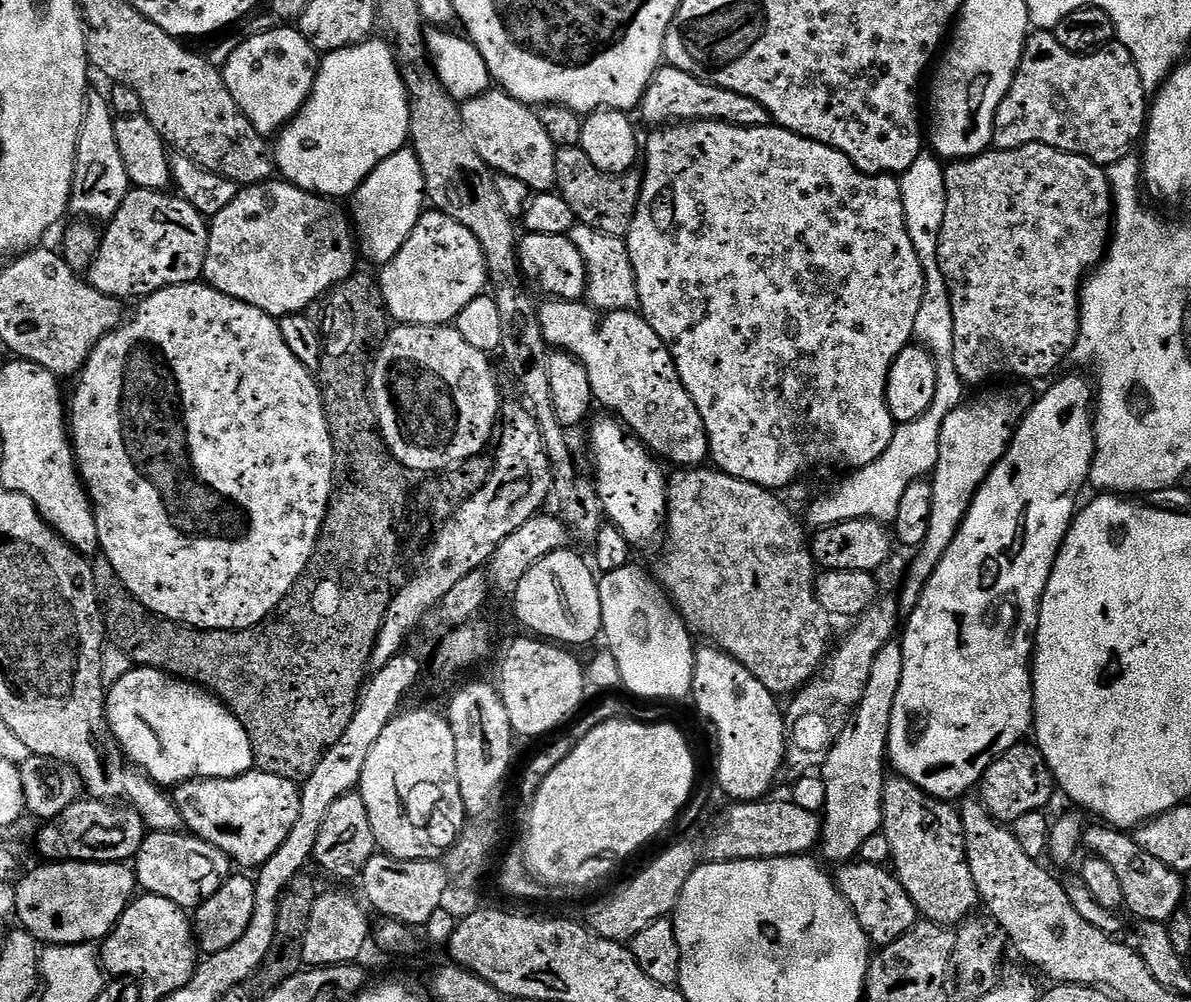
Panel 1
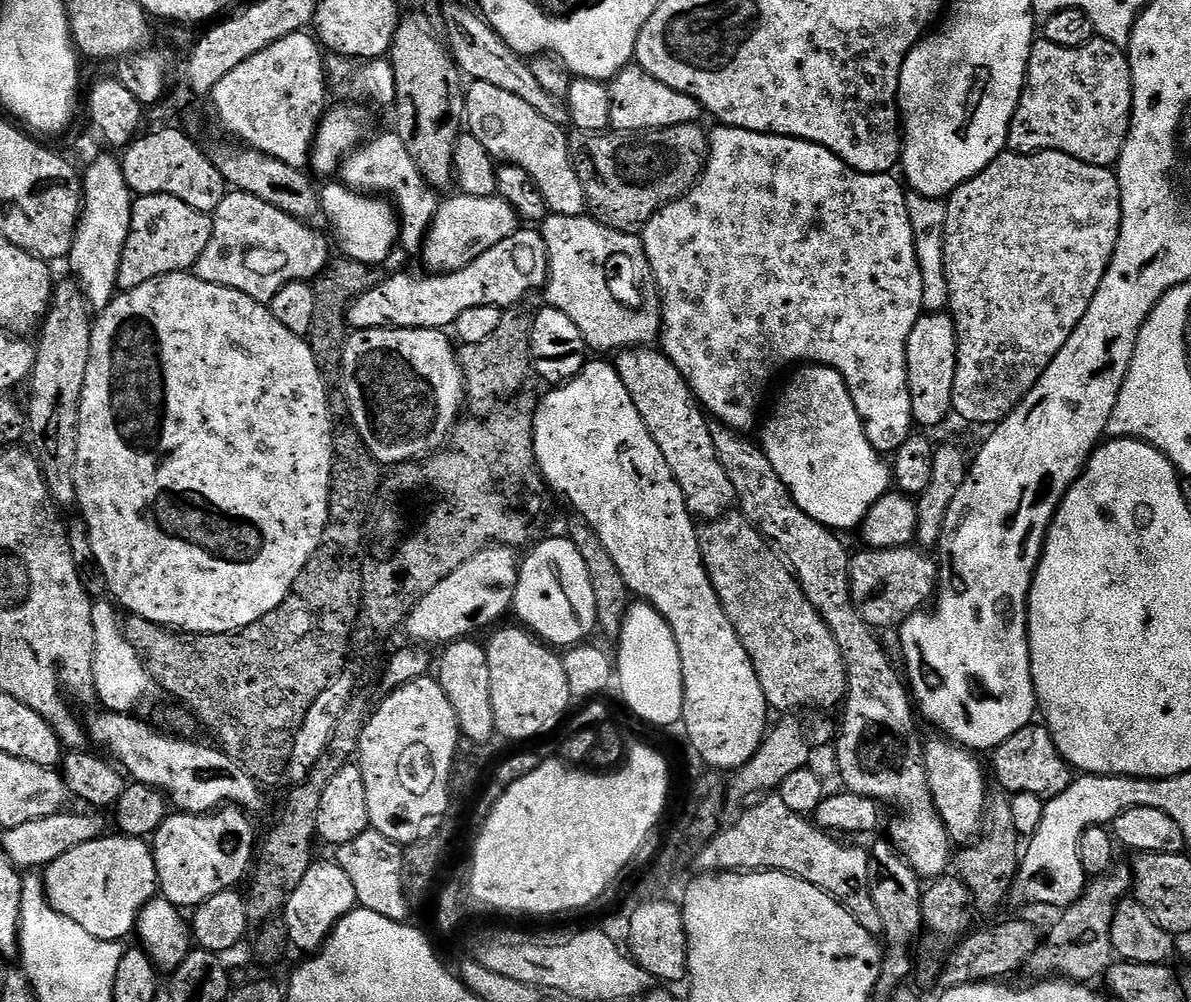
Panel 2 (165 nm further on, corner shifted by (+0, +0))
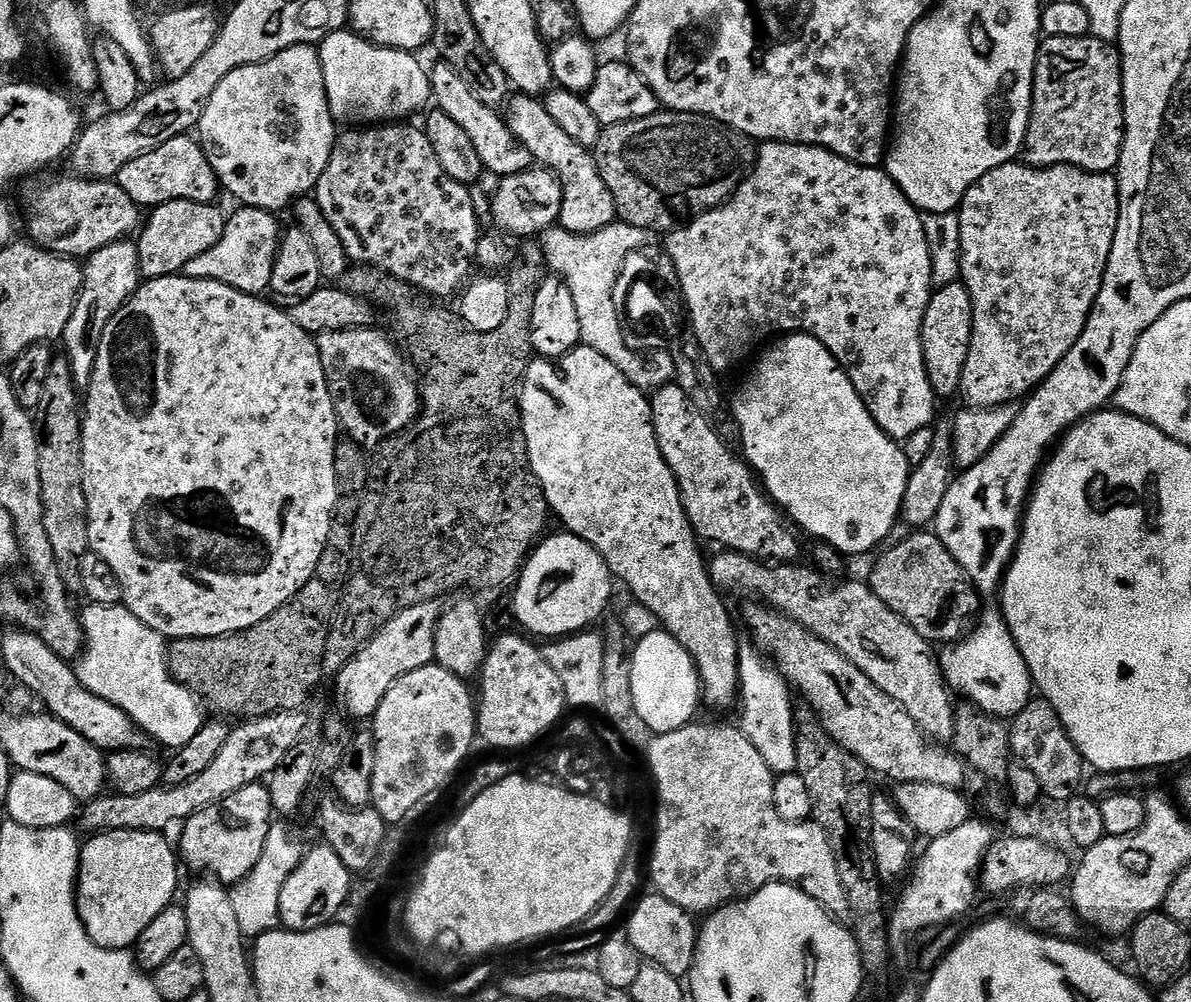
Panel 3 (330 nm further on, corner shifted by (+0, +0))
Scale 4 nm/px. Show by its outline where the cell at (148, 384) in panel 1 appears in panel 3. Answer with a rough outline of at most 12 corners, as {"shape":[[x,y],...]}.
{"shape":[[183,274],[110,318],[88,547],[165,638],[313,580],[316,341]]}

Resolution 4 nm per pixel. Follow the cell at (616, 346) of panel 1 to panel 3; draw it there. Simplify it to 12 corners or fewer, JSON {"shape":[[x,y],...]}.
{"shape":[[676,383],[652,425],[697,537],[799,561],[797,533]]}

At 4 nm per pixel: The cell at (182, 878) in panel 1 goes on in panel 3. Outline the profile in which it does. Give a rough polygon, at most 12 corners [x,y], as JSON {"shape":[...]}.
{"shape":[[267,783],[183,821],[179,859],[249,879],[273,831]]}

